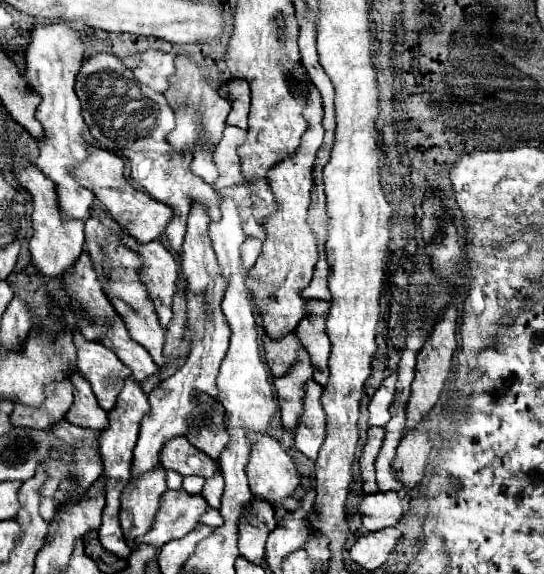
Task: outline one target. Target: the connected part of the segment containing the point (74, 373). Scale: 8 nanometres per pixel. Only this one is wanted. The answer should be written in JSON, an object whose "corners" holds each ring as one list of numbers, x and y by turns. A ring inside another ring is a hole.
{"corners":[[71,370,67,374,67,380,73,384,73,406,65,414,65,420,81,426,81,428,91,428,91,430,103,430,107,426,107,412,99,406,89,382,83,378,79,370]]}

